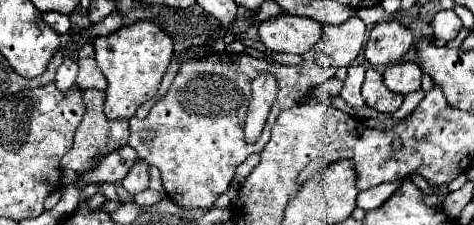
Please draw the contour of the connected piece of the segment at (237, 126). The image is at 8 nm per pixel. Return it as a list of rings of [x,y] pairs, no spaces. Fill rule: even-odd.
[[[351,17],[343,25],[325,25],[321,41],[303,55],[301,65],[291,67],[281,63],[271,65],[265,59],[253,59],[245,53],[211,53],[203,59],[185,61],[179,67],[167,95],[153,105],[149,115],[145,119],[129,119],[129,145],[141,159],[149,161],[161,171],[163,187],[177,205],[185,209],[211,207],[217,195],[225,193],[231,185],[235,169],[251,153],[259,153],[265,147],[277,115],[303,103],[315,85],[321,85],[335,75],[337,67],[349,67],[355,61],[363,47],[365,31],[367,27],[359,17]],[[319,51],[333,57],[331,67],[323,69],[315,61]],[[261,73],[271,73],[277,79],[279,91],[261,137],[249,145],[243,139],[243,123],[251,95],[251,81]]]

